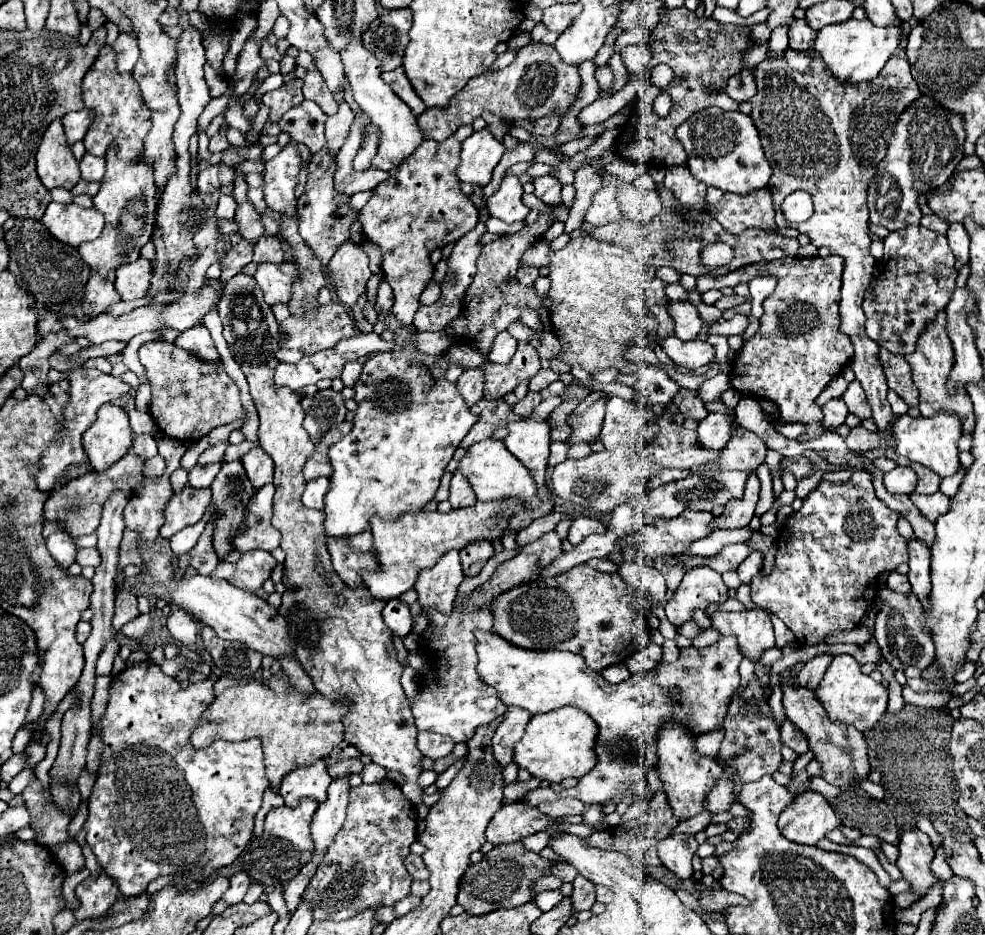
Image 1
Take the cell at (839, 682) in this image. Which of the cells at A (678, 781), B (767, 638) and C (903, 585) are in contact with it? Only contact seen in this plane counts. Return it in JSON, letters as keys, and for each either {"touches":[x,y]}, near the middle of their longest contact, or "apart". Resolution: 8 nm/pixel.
{"A":"apart","B":"apart","C":"apart"}

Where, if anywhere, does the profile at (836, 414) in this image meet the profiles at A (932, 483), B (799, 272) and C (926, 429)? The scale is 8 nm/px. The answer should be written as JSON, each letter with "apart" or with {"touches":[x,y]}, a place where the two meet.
{"A":"apart","B":{"touches":[822,420]},"C":"apart"}

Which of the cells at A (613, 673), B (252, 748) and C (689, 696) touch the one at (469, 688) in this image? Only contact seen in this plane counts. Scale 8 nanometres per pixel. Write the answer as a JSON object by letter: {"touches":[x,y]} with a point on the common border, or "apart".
{"A":"apart","B":"apart","C":{"touches":[477,669]}}

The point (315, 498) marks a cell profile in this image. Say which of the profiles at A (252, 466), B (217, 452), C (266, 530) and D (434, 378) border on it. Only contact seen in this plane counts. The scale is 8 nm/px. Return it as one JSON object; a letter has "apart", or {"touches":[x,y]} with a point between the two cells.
{"A":"apart","B":"apart","C":"apart","D":{"touches":[326,493]}}

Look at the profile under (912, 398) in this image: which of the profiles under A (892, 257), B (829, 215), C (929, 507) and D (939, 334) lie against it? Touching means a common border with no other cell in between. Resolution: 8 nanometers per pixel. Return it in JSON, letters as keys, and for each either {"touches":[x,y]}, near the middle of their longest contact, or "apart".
{"A":{"touches":[891,352]},"B":{"touches":[883,368]},"C":"apart","D":{"touches":[913,380]}}

